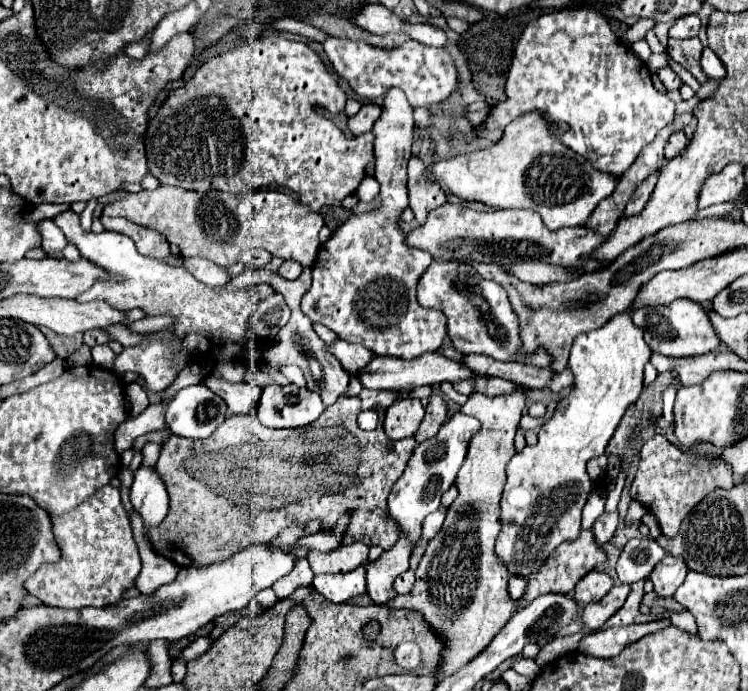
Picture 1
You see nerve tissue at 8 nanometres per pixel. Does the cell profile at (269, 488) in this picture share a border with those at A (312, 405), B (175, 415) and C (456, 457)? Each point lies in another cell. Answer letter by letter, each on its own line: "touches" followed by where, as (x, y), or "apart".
A: touches (288, 427)
B: touches (200, 438)
C: touches (391, 489)

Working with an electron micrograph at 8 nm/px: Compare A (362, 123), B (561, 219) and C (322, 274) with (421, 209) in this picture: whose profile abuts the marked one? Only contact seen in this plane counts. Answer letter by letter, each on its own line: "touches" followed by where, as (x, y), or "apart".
A: apart
B: touches (433, 181)
C: touches (406, 180)

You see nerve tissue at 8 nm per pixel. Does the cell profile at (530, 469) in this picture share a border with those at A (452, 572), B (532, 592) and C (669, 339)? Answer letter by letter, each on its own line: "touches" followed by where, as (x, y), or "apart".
A: touches (499, 518)
B: touches (552, 552)
C: touches (643, 333)

